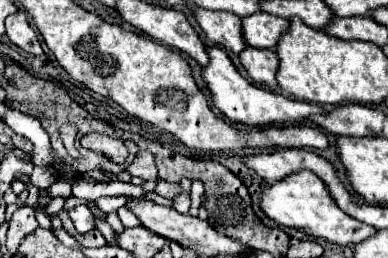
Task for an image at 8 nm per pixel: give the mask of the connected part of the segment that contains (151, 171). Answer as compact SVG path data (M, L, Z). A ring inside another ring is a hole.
M137 152L135 160L127 166L127 172L131 176L143 178L143 180L157 180L157 166L153 162L153 154L149 154L149 152Z

